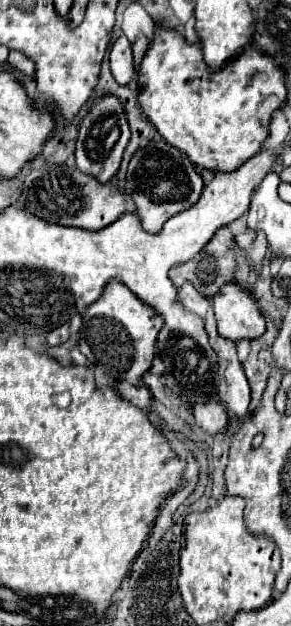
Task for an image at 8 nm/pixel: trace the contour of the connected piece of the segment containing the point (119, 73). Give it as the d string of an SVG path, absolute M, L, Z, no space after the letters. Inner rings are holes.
M119 37L111 45L111 73L119 85L127 85L135 77L135 65L133 65L133 53L131 43L127 37Z

